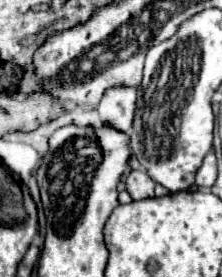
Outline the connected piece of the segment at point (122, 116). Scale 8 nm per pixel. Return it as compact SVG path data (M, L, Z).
M109 88L99 104L99 118L103 124L117 128L119 132L129 132L133 124L135 114L135 102L137 102L139 88Z

